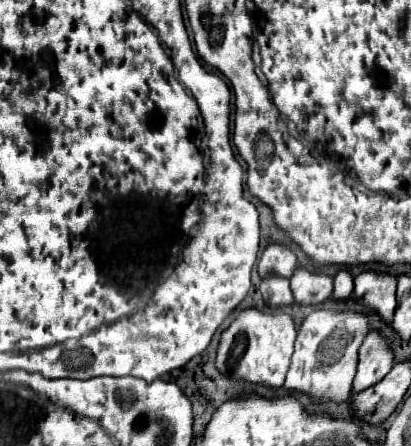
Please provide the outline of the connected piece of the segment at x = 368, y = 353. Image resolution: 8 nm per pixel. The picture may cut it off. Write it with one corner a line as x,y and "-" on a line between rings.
368,333
358,351
358,371
352,381
352,393
360,393
382,381
392,369
392,351
380,333

